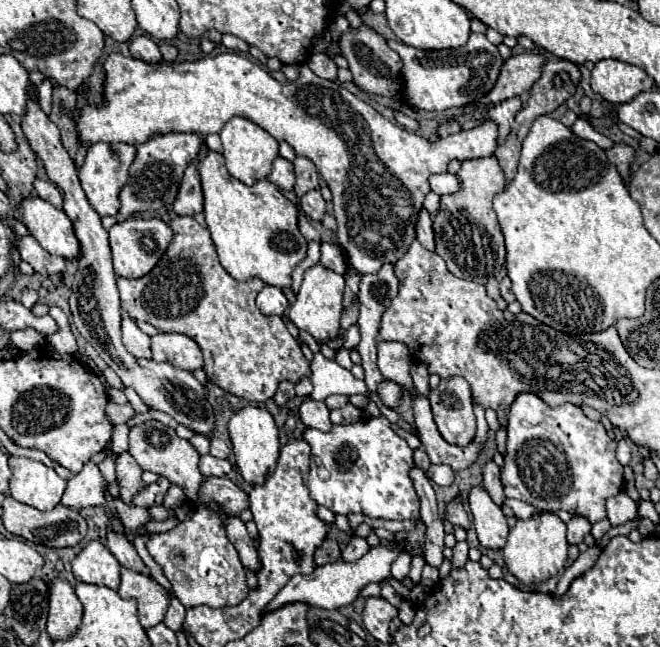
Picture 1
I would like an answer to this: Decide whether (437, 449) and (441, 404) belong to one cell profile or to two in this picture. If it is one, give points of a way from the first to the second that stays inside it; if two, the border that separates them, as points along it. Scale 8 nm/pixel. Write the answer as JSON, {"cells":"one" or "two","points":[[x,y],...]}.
{"cells":"two","points":[[427,397],[432,408],[436,427],[440,435],[448,443],[462,448],[468,446],[474,440],[477,424]]}

